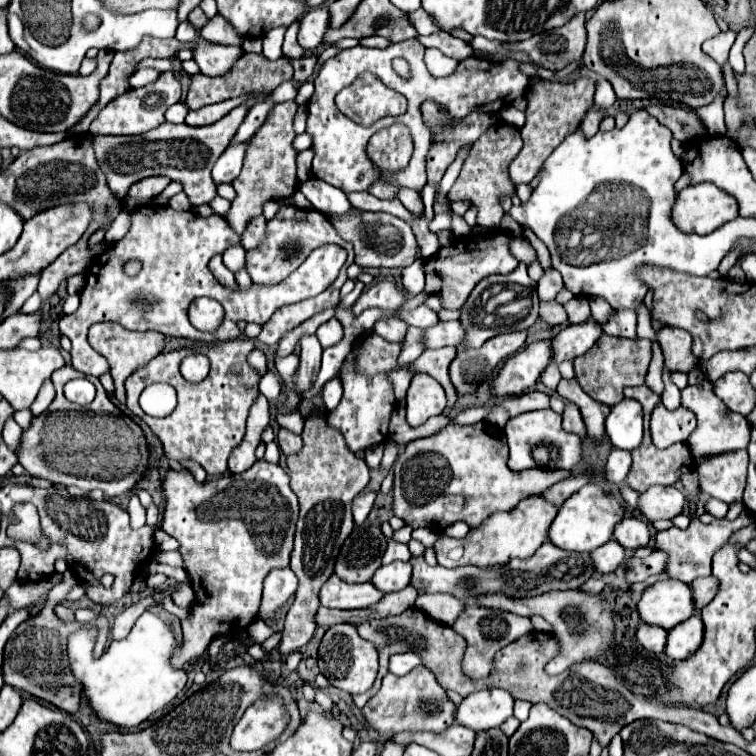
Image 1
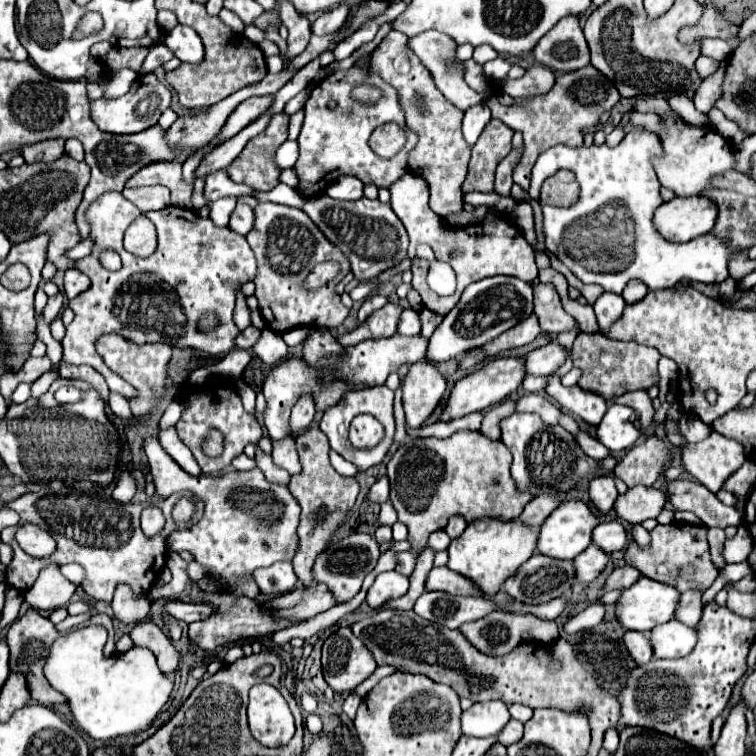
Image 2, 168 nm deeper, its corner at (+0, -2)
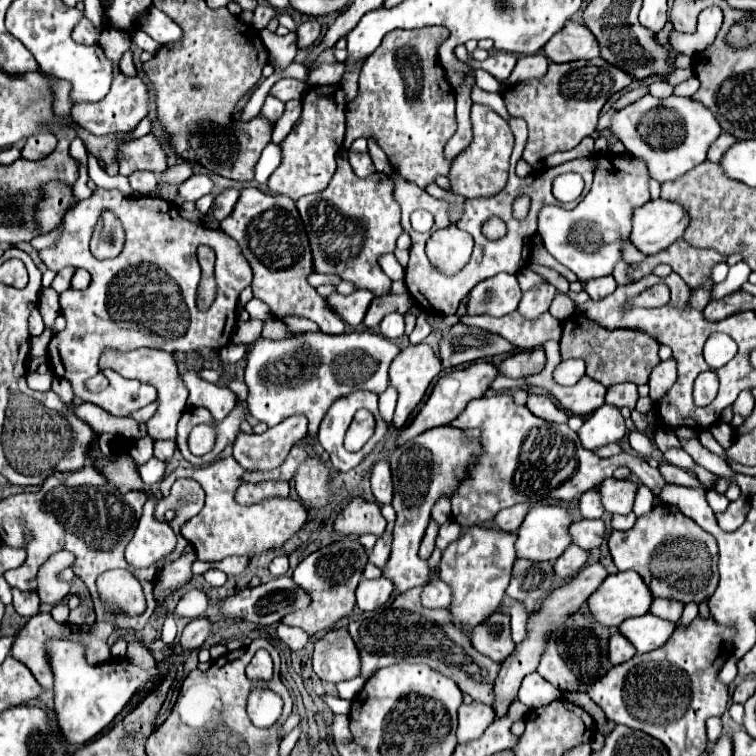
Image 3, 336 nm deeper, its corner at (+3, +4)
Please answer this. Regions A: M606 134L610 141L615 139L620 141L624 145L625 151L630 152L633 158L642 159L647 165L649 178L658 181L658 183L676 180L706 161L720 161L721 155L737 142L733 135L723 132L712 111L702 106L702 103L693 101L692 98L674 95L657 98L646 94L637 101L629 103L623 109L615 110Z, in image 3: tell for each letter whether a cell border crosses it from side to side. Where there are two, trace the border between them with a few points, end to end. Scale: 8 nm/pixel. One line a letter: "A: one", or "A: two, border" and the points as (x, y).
A: two, border (723, 132), (707, 147), (705, 153), (707, 160)

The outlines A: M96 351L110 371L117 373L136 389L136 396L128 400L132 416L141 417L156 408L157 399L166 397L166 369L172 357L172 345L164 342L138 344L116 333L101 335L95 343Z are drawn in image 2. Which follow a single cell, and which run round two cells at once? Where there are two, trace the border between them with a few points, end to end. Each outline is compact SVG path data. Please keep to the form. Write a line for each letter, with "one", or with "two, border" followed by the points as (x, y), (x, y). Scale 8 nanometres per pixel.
A: one

